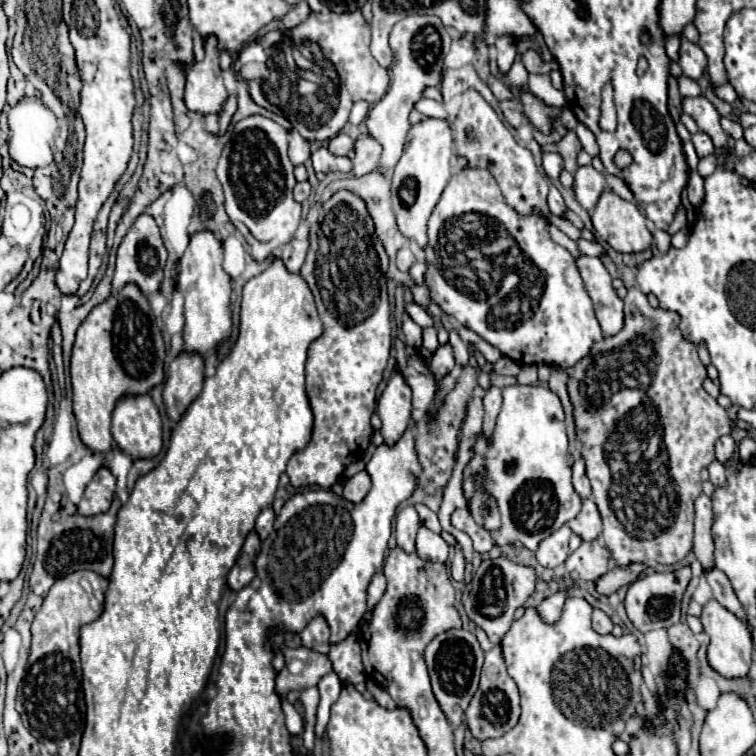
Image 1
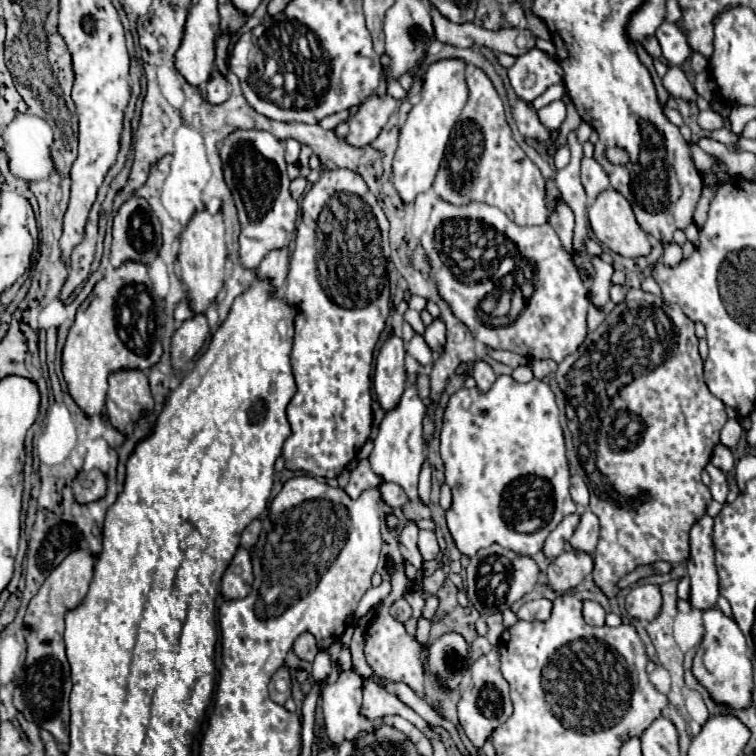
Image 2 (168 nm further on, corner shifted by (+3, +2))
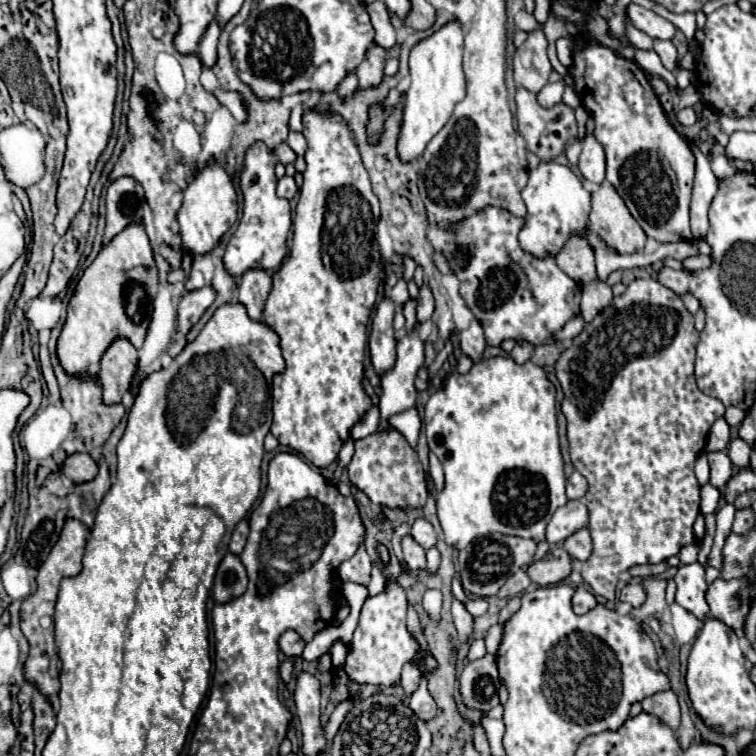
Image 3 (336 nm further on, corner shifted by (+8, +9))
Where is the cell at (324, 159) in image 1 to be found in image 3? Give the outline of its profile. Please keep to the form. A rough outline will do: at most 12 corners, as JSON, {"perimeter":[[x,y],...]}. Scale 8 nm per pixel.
{"perimeter":[[289,133],[287,143],[295,153],[303,155],[307,149],[303,133]]}

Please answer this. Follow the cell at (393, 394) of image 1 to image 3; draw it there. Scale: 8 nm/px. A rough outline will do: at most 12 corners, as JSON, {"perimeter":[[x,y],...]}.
{"perimeter":[[383,299],[369,335],[371,363],[377,375],[393,369],[397,339],[395,305]]}

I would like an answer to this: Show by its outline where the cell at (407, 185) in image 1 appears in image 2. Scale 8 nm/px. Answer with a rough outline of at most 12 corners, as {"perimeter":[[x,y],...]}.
{"perimeter":[[466,62],[422,76],[400,130],[394,186],[426,192],[468,100]]}

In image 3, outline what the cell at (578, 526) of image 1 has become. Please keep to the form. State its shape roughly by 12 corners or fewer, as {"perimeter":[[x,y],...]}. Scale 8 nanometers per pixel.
{"perimeter":[[587,527],[565,539],[565,549],[575,561],[591,555]]}

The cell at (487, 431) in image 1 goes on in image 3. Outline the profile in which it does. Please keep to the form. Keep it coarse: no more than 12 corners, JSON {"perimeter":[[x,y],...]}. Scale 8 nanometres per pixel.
{"perimeter":[[479,321],[459,333],[463,355],[483,361],[485,337]]}

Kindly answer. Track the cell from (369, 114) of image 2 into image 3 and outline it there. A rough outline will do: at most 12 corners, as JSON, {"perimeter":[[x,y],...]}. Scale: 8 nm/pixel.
{"perimeter":[[369,47],[357,67],[357,89],[381,85],[387,53]]}

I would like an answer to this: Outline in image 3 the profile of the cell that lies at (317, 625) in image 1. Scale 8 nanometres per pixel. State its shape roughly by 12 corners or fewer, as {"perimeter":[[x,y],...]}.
{"perimeter":[[285,631],[279,649],[287,657],[299,657],[305,641],[297,631]]}

